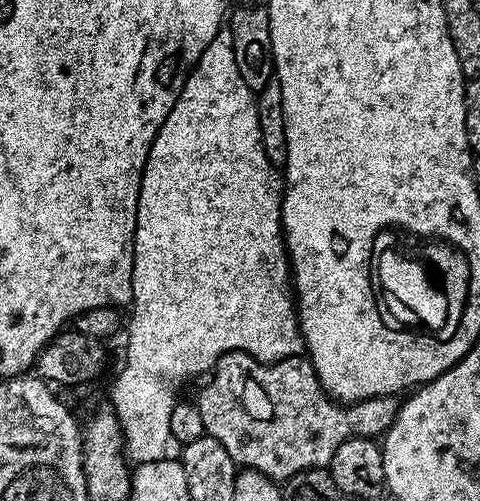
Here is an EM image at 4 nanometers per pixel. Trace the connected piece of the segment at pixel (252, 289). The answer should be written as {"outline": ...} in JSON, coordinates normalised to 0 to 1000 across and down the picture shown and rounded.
{"outline":[[[465,58],[448,66],[448,82],[440,82],[440,90],[423,98],[415,122],[394,140],[394,152],[385,158],[365,210],[356,210],[356,226],[348,226],[315,289],[315,305],[306,313],[306,329],[298,337],[294,355],[285,455],[277,467],[277,601],[273,607],[277,623],[265,629],[269,687],[263,689],[260,701],[269,711],[263,713],[260,727],[254,729],[252,743],[246,745],[244,758],[227,780],[227,796],[235,802],[229,804],[231,818],[244,826],[244,838],[252,844],[252,864],[260,872],[260,900],[279,926],[375,918],[381,886],[365,880],[365,870],[356,864],[356,816],[373,800],[369,778],[375,776],[377,764],[390,762],[392,756],[442,743],[444,731],[475,701],[513,701],[525,717],[535,717],[544,725],[577,725],[585,717],[623,709],[635,701],[635,675],[627,671],[627,647],[619,643],[619,609],[606,563],[602,503],[594,499],[594,465],[585,457],[588,387],[588,343],[571,333],[544,287],[533,188],[498,148],[481,66],[475,58]]]}

